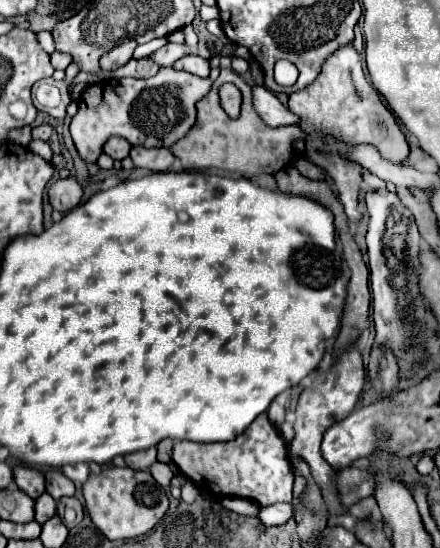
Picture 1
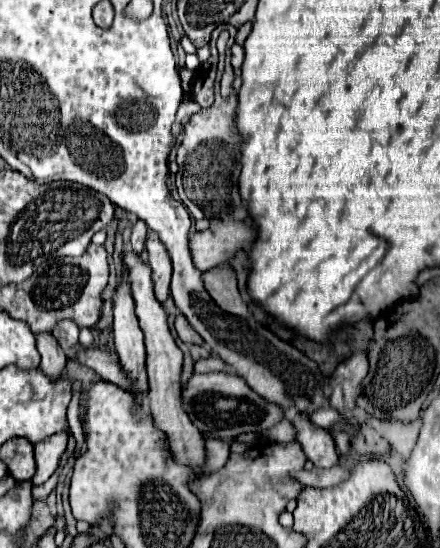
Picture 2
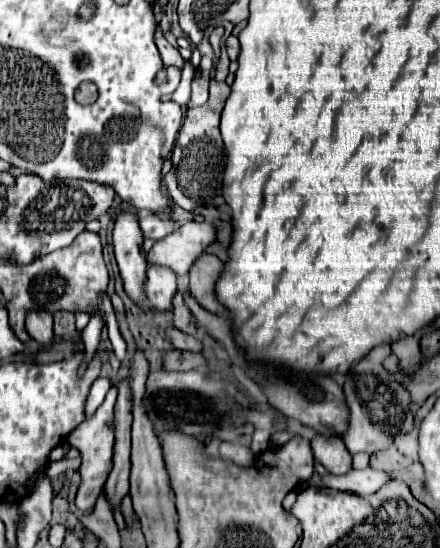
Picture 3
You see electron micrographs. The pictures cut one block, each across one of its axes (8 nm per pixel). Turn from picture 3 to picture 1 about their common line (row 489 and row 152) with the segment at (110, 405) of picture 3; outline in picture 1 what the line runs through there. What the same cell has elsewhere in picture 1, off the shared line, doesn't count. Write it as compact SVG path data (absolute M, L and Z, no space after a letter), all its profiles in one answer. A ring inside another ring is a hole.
M160 68L156 76L146 78L146 80L112 78L112 80L92 84L82 92L82 96L78 100L78 114L72 118L72 124L70 124L70 134L78 148L78 154L82 156L84 162L96 162L98 156L102 154L102 146L112 136L132 136L132 146L140 144L146 148L152 148L152 146L170 148L170 132L172 132L172 142L176 142L194 126L194 122L196 122L196 106L194 104L202 96L206 96L210 92L210 88L212 88L210 78L198 78L188 72L178 72L174 68Z

